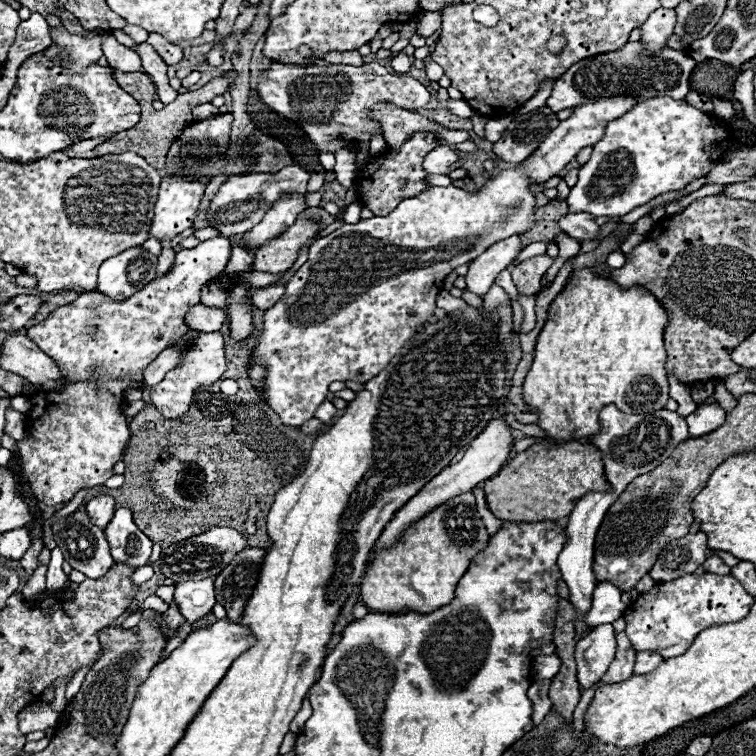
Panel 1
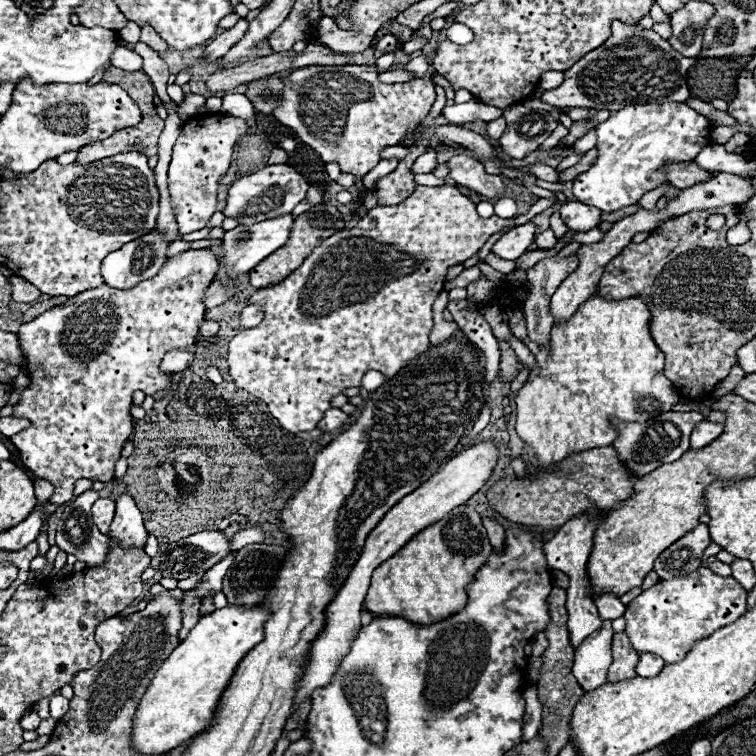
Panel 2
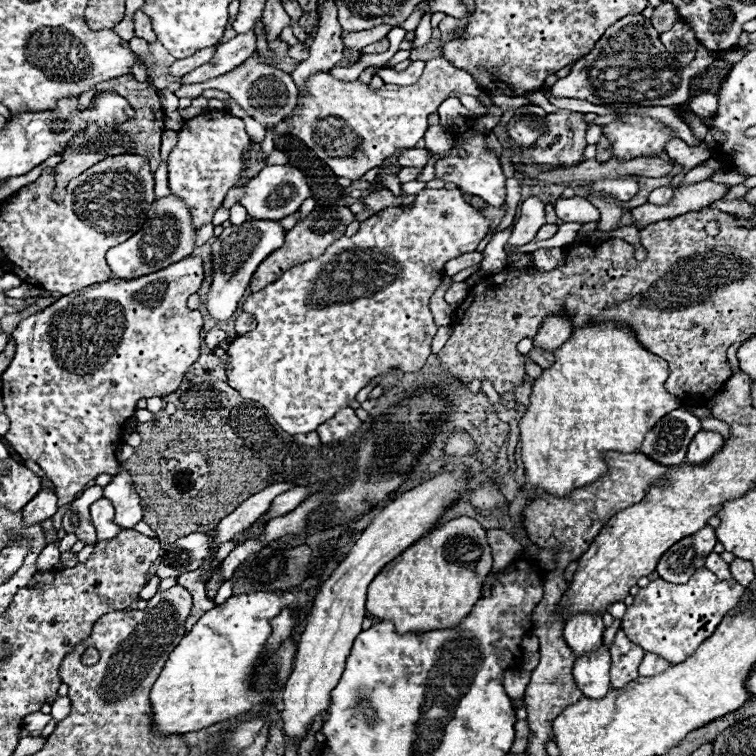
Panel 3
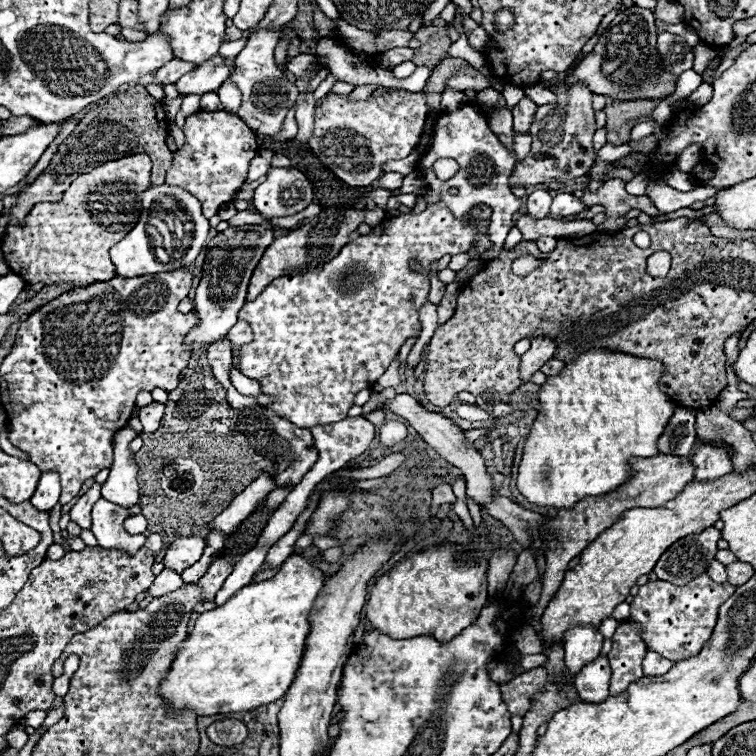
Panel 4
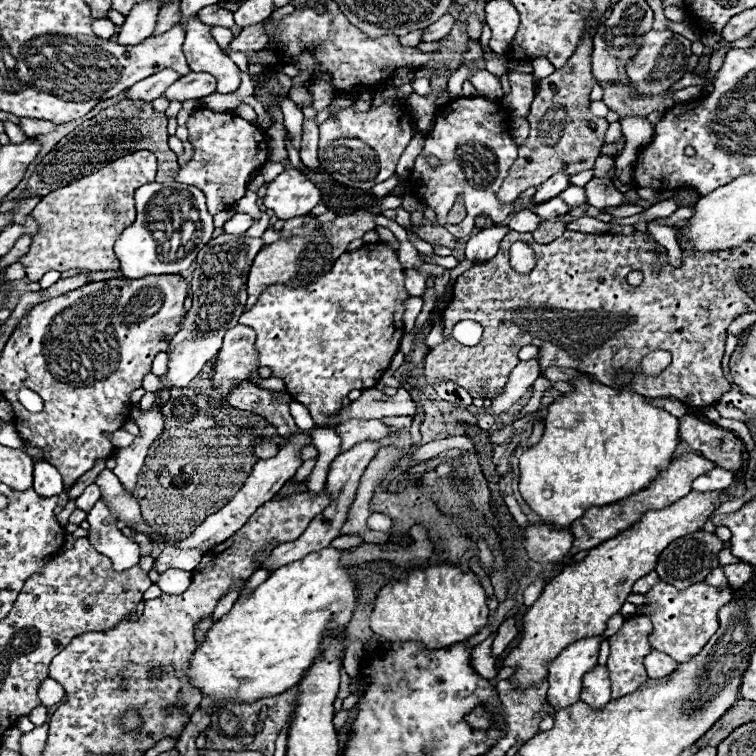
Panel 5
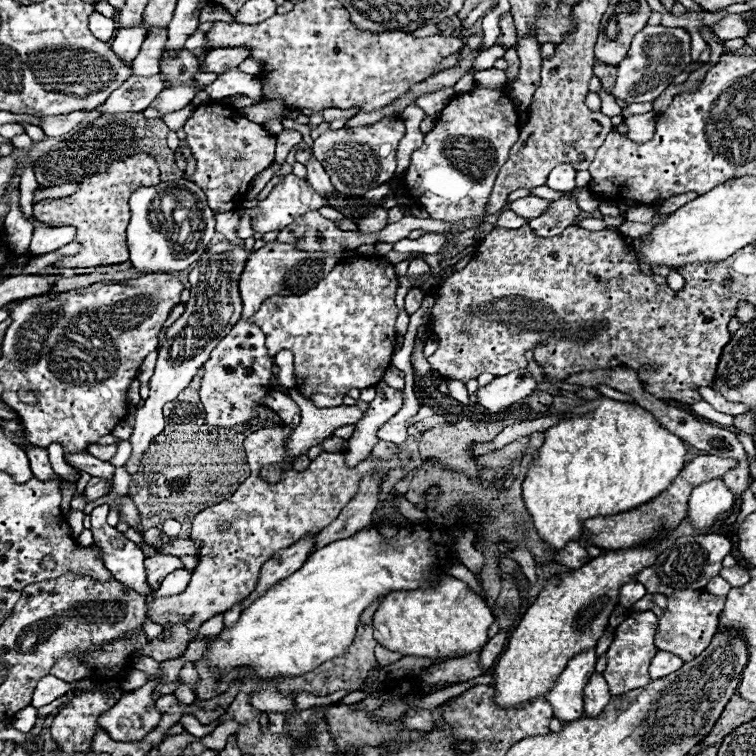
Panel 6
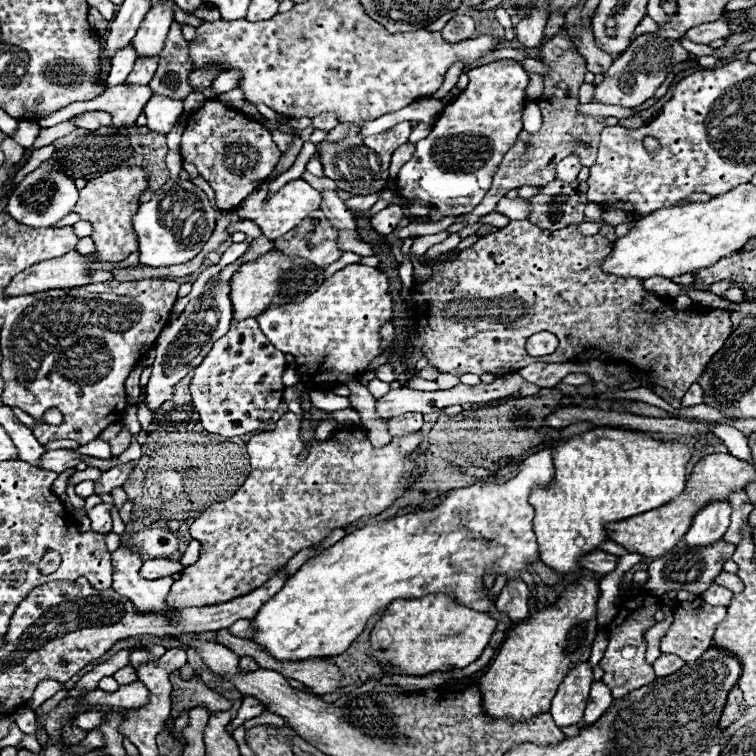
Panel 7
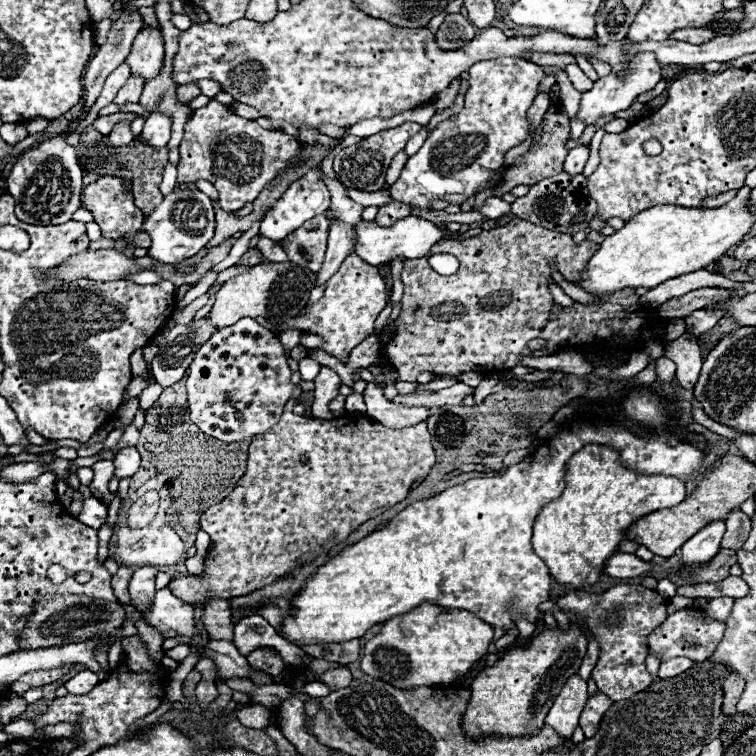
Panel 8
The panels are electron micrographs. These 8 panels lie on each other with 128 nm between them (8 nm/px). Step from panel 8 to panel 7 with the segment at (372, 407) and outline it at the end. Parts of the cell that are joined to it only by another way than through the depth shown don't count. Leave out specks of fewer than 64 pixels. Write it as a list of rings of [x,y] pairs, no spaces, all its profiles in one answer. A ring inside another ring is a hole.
[[[375,378],[368,382],[367,388],[372,396],[374,396],[375,401],[377,401],[390,390],[390,384]],[[406,412],[402,416],[390,418],[387,421],[388,432],[390,436],[398,438],[398,436],[406,436],[406,434],[414,434],[422,428],[422,414],[420,412]]]

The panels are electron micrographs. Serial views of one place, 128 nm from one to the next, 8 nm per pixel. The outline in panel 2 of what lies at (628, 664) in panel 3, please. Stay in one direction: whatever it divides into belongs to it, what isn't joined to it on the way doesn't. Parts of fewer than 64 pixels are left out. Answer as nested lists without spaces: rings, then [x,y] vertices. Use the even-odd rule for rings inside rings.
[[[624,632],[614,634],[612,640],[612,650],[614,650],[614,662],[608,670],[608,682],[620,682],[636,676],[636,664],[640,654],[630,646],[630,640],[626,638]]]

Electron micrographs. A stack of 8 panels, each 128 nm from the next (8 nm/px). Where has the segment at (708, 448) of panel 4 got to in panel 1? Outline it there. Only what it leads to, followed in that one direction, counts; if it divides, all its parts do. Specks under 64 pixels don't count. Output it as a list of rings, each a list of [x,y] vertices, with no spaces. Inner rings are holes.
[[[718,402],[698,406],[698,408],[686,418],[692,438],[698,438],[698,436],[702,436],[702,434],[708,434],[708,432],[720,428],[720,426],[724,424],[724,420],[726,420],[726,410],[720,408]]]

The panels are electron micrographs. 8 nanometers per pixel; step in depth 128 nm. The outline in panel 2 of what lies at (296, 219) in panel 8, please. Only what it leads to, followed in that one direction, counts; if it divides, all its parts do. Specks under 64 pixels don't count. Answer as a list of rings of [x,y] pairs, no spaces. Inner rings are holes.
[[[272,164],[250,176],[238,178],[226,194],[226,206],[222,212],[226,218],[236,218],[240,226],[252,226],[256,222],[276,218],[278,214],[290,214],[294,206],[306,198],[308,188],[310,184],[306,182],[306,178],[298,174],[292,166]]]

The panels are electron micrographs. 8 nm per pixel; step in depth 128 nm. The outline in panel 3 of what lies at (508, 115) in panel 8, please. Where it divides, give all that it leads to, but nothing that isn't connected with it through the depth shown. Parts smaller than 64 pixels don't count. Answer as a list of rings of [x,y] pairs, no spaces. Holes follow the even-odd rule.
[[[466,132],[458,134],[456,140],[454,140],[454,146],[452,146],[452,154],[444,160],[438,160],[436,162],[436,178],[442,178],[444,182],[454,182],[458,184],[458,188],[464,192],[464,194],[472,194],[472,196],[480,196],[484,202],[488,202],[490,206],[496,206],[500,208],[506,200],[506,176],[500,168],[500,162],[494,154],[490,154],[486,148],[484,148],[484,134],[478,134],[478,136],[472,136],[464,146],[462,146],[462,154],[456,154],[454,148],[458,146],[460,138],[464,136]],[[502,230],[498,234],[492,236],[490,244],[486,246],[486,250],[482,252],[484,254],[484,260],[482,260],[482,270],[486,274],[496,274],[498,270],[502,270],[506,266],[506,252],[504,252],[504,244],[506,244],[506,238],[512,234],[512,230]]]

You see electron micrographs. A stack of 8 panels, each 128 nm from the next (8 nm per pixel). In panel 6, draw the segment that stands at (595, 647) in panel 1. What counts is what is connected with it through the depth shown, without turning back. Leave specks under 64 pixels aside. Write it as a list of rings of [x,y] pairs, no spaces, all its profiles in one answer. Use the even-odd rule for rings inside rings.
[[[594,674],[590,682],[584,688],[584,712],[590,716],[596,716],[604,710],[604,706],[610,702],[610,692],[608,684],[602,674]]]

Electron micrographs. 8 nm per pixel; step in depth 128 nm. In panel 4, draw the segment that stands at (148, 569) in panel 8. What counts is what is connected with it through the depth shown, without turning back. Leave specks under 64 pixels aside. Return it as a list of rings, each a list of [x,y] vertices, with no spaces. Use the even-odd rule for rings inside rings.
[[[200,536],[178,538],[168,546],[162,564],[168,570],[174,570],[174,572],[182,574],[186,568],[190,568],[192,564],[196,564],[200,560],[204,548],[206,548],[206,540],[200,538]]]

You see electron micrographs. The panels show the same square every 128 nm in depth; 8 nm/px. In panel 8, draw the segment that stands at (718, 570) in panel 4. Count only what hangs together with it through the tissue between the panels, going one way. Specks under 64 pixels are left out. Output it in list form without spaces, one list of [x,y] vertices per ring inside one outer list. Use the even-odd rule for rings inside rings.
[[[730,596],[710,598],[708,604],[706,604],[706,612],[708,612],[712,618],[726,620],[728,614],[730,614],[730,610],[732,610],[732,604],[734,604],[734,598],[730,598]]]

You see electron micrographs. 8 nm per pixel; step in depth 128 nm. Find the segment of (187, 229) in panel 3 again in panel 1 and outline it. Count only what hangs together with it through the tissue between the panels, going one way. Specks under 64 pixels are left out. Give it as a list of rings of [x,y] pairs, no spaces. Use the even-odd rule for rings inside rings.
[[[130,248],[100,266],[96,290],[114,302],[122,302],[152,282],[154,276],[156,256],[142,248]]]

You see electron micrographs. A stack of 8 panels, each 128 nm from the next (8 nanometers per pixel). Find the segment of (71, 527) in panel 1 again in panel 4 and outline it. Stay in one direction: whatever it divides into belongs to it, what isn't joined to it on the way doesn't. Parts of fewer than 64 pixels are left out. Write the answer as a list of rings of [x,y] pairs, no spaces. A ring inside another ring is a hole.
[[[94,484],[70,510],[70,520],[76,522],[80,528],[90,530],[92,526],[92,518],[90,518],[90,510],[94,506],[94,502],[100,498],[100,484]]]

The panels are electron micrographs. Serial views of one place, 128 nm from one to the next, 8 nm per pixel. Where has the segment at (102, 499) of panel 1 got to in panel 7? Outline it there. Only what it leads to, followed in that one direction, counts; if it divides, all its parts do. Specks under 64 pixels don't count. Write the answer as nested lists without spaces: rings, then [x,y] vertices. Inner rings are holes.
[[[98,504],[88,512],[88,518],[92,522],[92,530],[98,534],[108,534],[112,528],[112,518],[110,518],[110,504]],[[120,546],[112,554],[112,566],[114,566],[114,584],[112,588],[130,598],[130,602],[136,606],[138,612],[152,612],[152,610],[170,610],[170,606],[164,602],[172,586],[172,577],[164,577],[158,580],[144,580],[140,578],[140,566],[142,556],[140,552],[130,550],[128,546]]]

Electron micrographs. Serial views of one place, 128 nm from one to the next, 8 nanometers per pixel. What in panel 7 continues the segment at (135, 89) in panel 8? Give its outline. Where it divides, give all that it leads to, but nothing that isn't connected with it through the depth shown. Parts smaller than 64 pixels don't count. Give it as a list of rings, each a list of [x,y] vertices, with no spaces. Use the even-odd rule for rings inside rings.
[[[148,56],[148,58],[138,58],[134,64],[134,70],[128,76],[130,84],[148,84],[154,78],[156,66],[158,66],[160,56]]]

